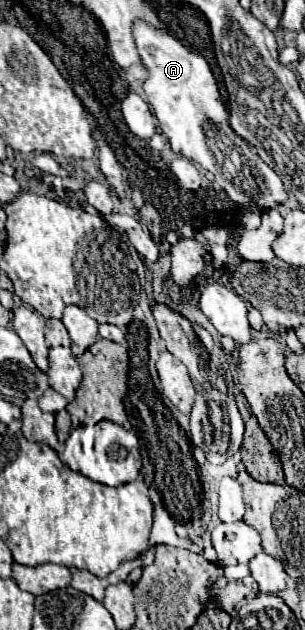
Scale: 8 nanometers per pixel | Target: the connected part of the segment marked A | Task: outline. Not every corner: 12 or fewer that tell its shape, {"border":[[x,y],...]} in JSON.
{"border":[[134,24],[148,104],[172,150],[238,206],[288,200],[230,128],[208,62]]}

